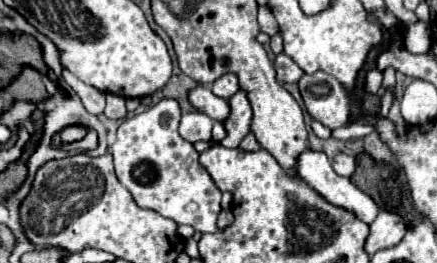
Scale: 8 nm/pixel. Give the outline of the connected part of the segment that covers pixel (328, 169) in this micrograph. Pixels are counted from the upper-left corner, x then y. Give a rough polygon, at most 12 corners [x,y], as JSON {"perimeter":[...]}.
{"perimeter":[[305,150],[297,174],[327,202],[365,224],[377,204],[349,178],[335,174],[325,152]]}

